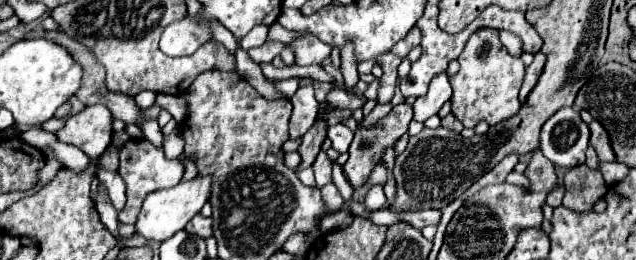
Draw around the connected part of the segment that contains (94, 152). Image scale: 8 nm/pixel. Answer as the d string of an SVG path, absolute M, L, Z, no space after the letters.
M102 104L88 106L80 114L68 116L66 126L56 136L62 142L78 146L90 160L96 160L112 144L112 114Z

